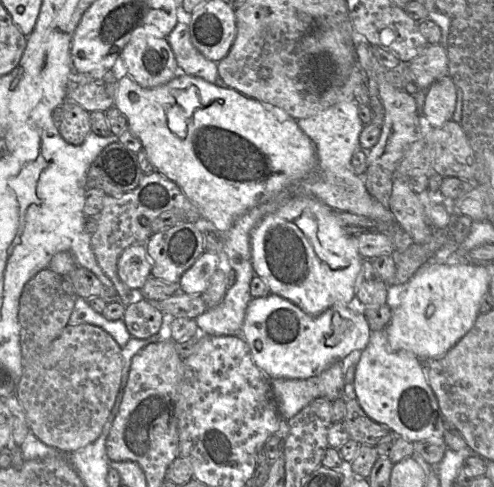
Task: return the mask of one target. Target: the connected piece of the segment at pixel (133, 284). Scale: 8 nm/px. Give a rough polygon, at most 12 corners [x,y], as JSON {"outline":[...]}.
{"outline":[[146,245],[127,247],[117,271],[132,291],[140,291],[151,275]]}

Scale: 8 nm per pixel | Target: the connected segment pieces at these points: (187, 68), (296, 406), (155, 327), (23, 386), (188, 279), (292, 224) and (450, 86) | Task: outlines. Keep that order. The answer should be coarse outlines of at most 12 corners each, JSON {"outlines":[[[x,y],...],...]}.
{"outlines":[[[180,5],[166,37],[179,73],[224,86],[218,63],[192,44],[192,13]],[[318,377],[269,379],[280,418],[320,397]],[[142,298],[126,306],[123,321],[131,337],[159,332],[163,314]],[[67,325],[24,363],[30,431],[60,453],[94,442],[120,389],[121,350]],[[205,250],[181,276],[183,294],[201,295],[219,265]],[[291,197],[250,234],[254,274],[308,315],[363,261],[336,211]],[[449,75],[429,86],[424,100],[425,126],[450,121],[456,86]]]}

